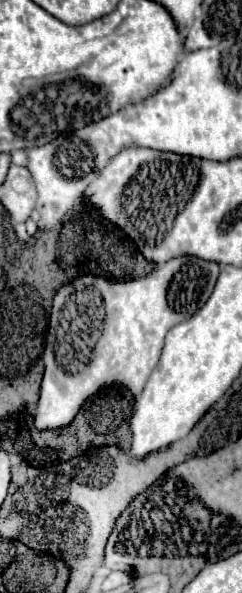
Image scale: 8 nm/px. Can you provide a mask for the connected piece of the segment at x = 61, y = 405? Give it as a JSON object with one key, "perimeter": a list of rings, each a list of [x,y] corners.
{"perimeter":[[[178,256],[134,280],[120,282],[88,272],[62,284],[50,312],[44,348],[46,372],[34,426],[40,430],[68,426],[84,400],[104,386],[120,384],[138,396],[158,364],[166,332],[206,304],[218,274],[216,262]]]}

